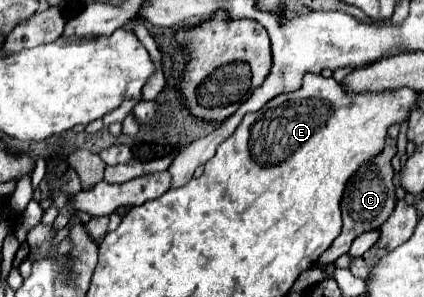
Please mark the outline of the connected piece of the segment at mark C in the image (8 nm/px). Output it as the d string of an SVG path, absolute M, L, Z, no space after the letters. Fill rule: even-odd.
M386 137L386 145L384 149L368 163L360 165L360 169L350 177L350 181L346 183L342 201L340 201L340 209L342 209L342 233L338 235L338 239L320 255L318 265L316 267L326 267L330 263L334 263L340 255L346 255L352 241L372 229L382 227L382 223L392 215L398 197L396 197L396 187L394 187L394 169L392 169L392 157L396 155L396 139Z

